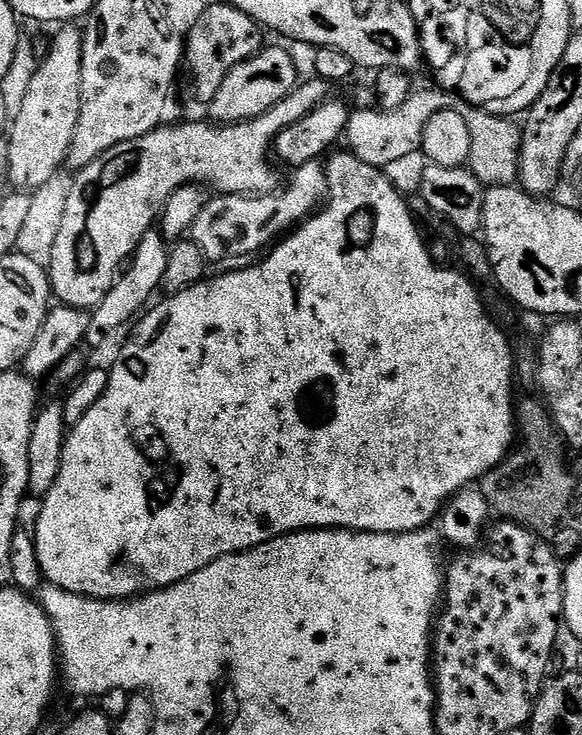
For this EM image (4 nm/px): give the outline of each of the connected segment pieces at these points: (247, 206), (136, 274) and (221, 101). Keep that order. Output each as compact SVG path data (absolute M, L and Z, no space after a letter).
M320 160L306 162L306 166L295 169L291 175L292 185L285 192L276 190L271 194L246 196L220 194L209 199L190 233L191 239L196 241L209 262L251 252L259 253L260 248L264 247L267 249L277 238L291 233L329 199L328 173Z
M159 230L146 233L142 242L138 242L138 246L132 251L130 263L121 271L106 298L91 313L90 330L87 331L86 338L89 347L102 344L102 340L110 332L125 327L131 316L135 317L153 299L151 296L161 291L160 283L166 274L169 247L169 241L165 240L164 233Z
M265 47L257 56L251 56L246 62L236 64L230 74L226 74L226 82L218 86L218 94L212 103L207 105L211 119L218 124L241 124L247 120L258 118L266 114L286 94L296 89L298 77L296 77L296 60L284 48Z

